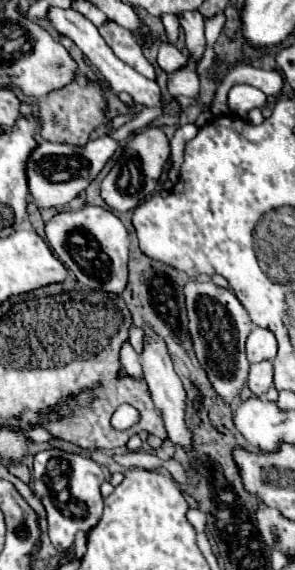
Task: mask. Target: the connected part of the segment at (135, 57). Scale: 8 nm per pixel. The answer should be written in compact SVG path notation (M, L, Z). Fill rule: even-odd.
M106 21L104 25L98 27L98 31L102 33L104 41L108 43L108 47L114 51L116 57L120 57L124 63L128 63L134 69L146 69L146 77L148 79L156 79L156 71L154 67L146 61L146 57L142 55L142 47L136 41L136 35L124 27L120 27L114 21Z

